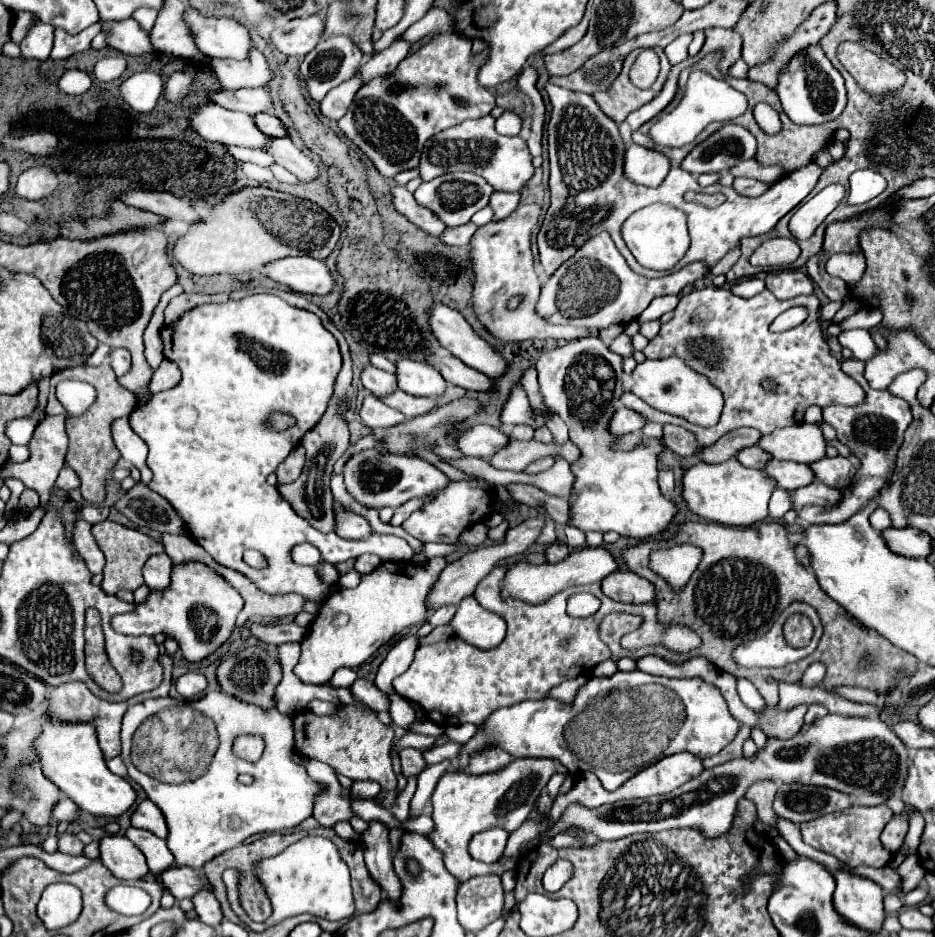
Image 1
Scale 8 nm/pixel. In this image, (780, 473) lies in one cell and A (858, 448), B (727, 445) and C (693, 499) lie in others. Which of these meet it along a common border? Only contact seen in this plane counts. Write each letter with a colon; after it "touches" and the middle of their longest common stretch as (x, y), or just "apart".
A: apart
B: apart
C: touches (772, 477)

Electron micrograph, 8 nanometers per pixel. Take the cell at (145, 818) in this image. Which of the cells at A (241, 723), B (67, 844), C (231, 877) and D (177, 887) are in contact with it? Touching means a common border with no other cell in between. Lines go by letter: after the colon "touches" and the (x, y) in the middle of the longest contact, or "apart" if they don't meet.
A: touches (162, 813)
B: apart
C: apart
D: apart

